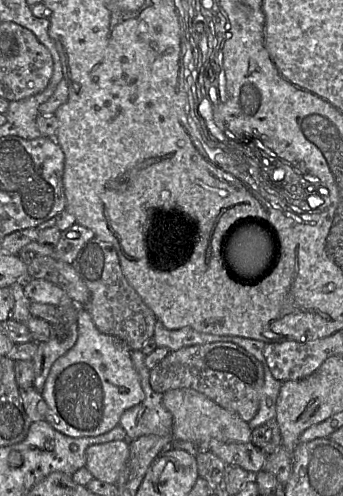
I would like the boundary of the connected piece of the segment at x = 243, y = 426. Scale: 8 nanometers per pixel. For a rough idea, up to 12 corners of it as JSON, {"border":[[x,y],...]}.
{"border":[[169,390],[163,405],[177,440],[251,443],[236,413],[198,391]]}

